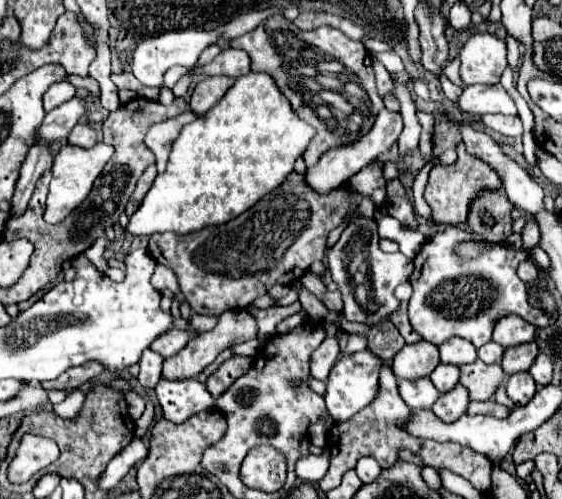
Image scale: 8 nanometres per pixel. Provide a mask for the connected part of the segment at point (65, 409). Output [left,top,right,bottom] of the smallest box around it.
[52,390,84,418]

